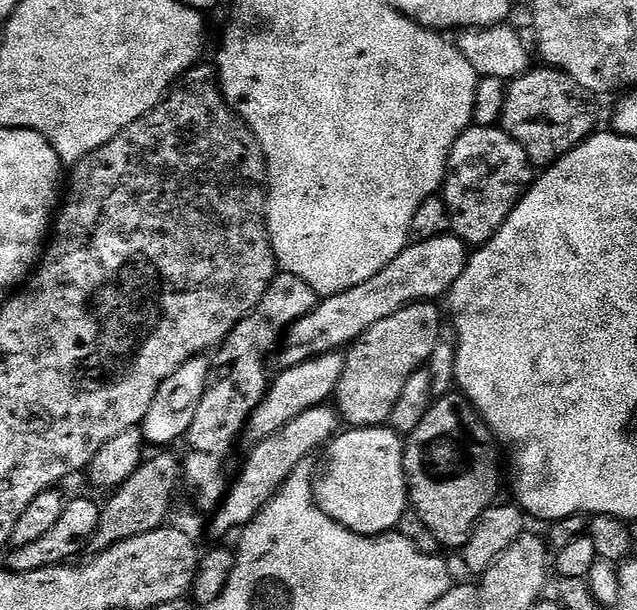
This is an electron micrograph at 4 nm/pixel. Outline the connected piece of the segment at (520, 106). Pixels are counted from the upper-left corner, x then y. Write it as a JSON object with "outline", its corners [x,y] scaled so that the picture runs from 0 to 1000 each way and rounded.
{"outline":[[[830,111],[818,126],[796,134],[794,175],[788,175],[783,210],[815,234],[837,272],[859,274],[931,223],[936,172],[931,154],[907,143],[895,123],[879,113],[846,111]]]}

